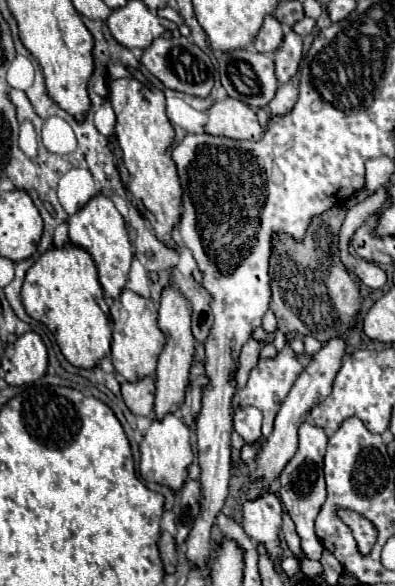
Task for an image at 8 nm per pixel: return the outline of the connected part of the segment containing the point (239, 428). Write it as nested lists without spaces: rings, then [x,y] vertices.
[[[237,405],[233,409],[233,427],[247,443],[259,439],[261,437],[261,411],[251,409],[251,407],[241,409],[241,405]]]

